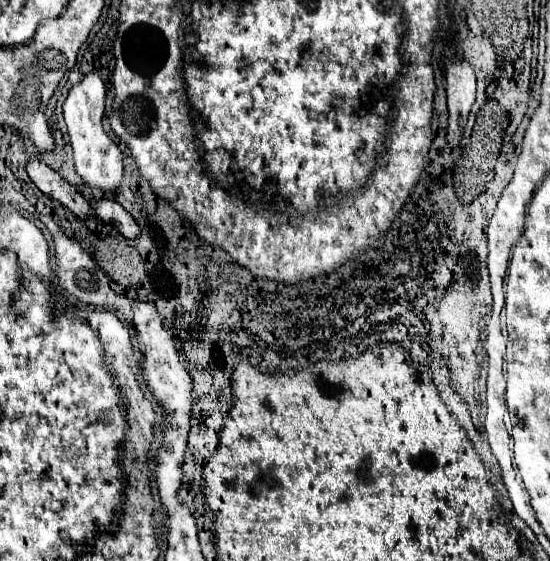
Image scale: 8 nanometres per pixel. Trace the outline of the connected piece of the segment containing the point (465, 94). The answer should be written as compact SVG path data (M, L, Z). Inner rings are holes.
M467 61L459 65L447 67L447 107L449 107L449 123L447 123L447 143L457 147L463 137L463 129L475 103L475 73Z

